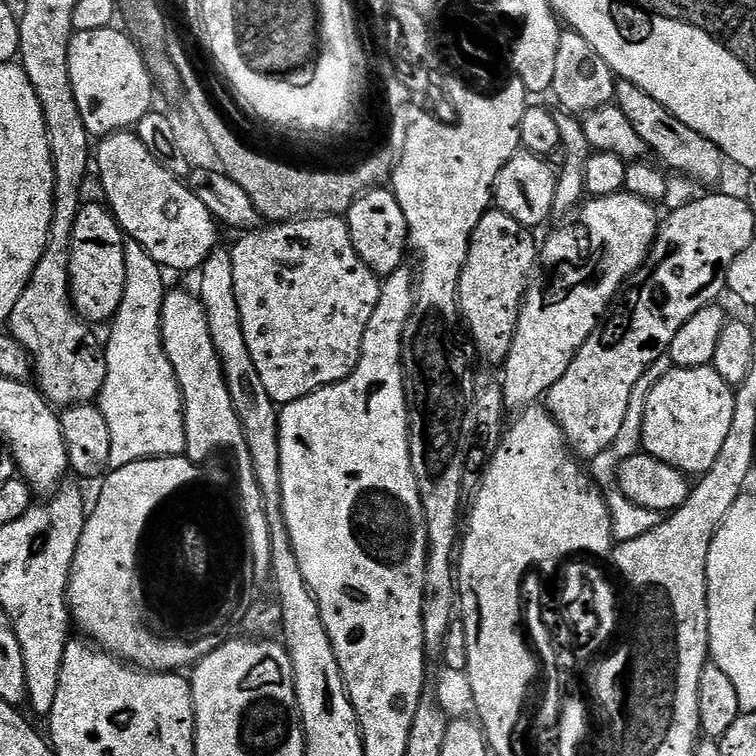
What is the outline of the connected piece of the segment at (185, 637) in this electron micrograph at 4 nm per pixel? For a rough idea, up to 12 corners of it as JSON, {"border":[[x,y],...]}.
{"border":[[187,455],[103,477],[75,627],[150,672],[220,645],[236,516],[168,508]]}

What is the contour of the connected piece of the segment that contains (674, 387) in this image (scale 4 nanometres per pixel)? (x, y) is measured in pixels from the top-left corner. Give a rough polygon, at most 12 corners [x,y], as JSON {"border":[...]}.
{"border":[[711,366],[669,367],[640,443],[689,477],[718,462],[733,385]]}

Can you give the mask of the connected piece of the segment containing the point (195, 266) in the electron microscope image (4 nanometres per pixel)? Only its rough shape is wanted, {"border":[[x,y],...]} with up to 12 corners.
{"border":[[135,131],[94,168],[125,237],[195,273],[218,222]]}

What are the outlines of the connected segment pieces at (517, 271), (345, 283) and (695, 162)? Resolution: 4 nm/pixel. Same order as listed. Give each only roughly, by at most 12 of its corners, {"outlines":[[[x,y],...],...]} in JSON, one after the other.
{"outlines":[[[489,210],[458,286],[475,351],[508,356],[538,240]],[[343,215],[230,248],[277,406],[345,380],[381,277]],[[629,80],[614,104],[665,169],[716,184],[726,157]]]}

